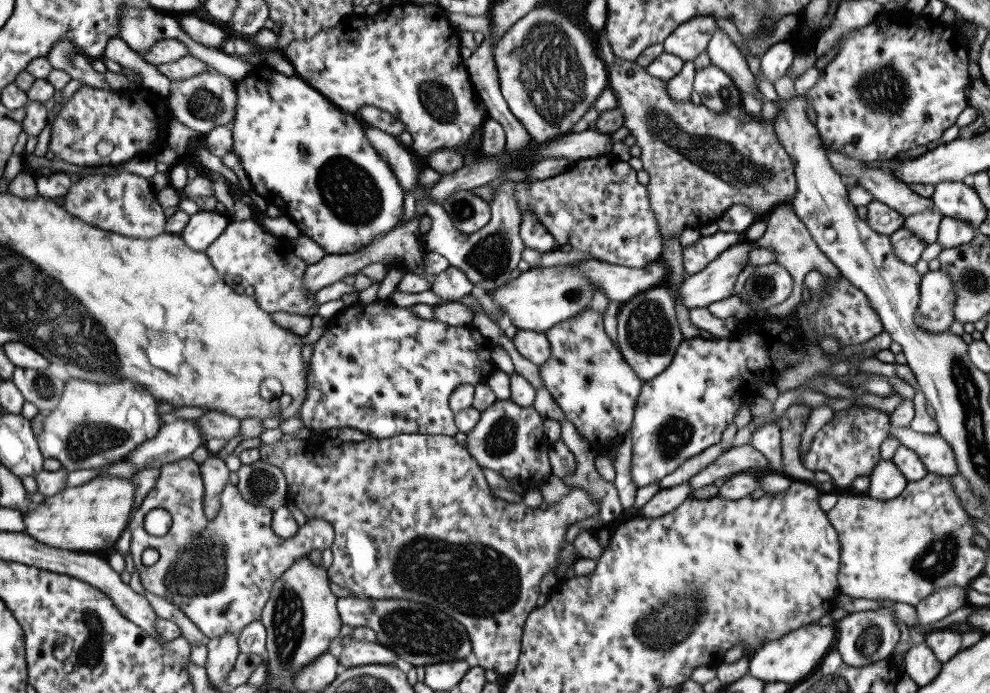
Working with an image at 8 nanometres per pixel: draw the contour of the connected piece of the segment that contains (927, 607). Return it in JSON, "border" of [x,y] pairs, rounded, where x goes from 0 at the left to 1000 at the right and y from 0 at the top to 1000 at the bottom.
{"border":[[[959,846],[959,848],[946,848],[942,851],[942,857],[932,863],[923,873],[926,896],[923,905],[940,903],[942,898],[955,892],[967,877],[979,873],[976,863],[976,848],[967,848],[967,846]]]}

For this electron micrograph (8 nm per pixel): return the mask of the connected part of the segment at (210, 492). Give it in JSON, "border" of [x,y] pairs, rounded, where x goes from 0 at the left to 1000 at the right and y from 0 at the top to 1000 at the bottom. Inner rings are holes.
{"border":[[[212,657],[200,670],[204,690],[206,716],[205,737],[210,750],[214,750],[221,737],[222,709],[230,696],[231,678],[221,659]]]}

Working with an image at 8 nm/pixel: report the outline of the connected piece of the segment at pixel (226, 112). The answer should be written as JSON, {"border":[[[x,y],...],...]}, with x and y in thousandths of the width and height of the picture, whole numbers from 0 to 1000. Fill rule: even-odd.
{"border":[[[215,105],[201,107],[183,118],[175,118],[170,133],[170,150],[173,169],[177,169],[183,179],[206,196],[213,186],[225,180],[232,182],[237,167],[237,118],[227,110]]]}

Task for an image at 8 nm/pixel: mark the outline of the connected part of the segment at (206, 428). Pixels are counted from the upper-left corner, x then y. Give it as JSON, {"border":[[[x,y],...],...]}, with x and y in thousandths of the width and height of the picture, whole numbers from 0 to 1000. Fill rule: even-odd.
{"border":[[[209,593],[197,606],[205,639],[212,632],[225,632],[230,636],[241,625],[241,603],[221,593]]]}

